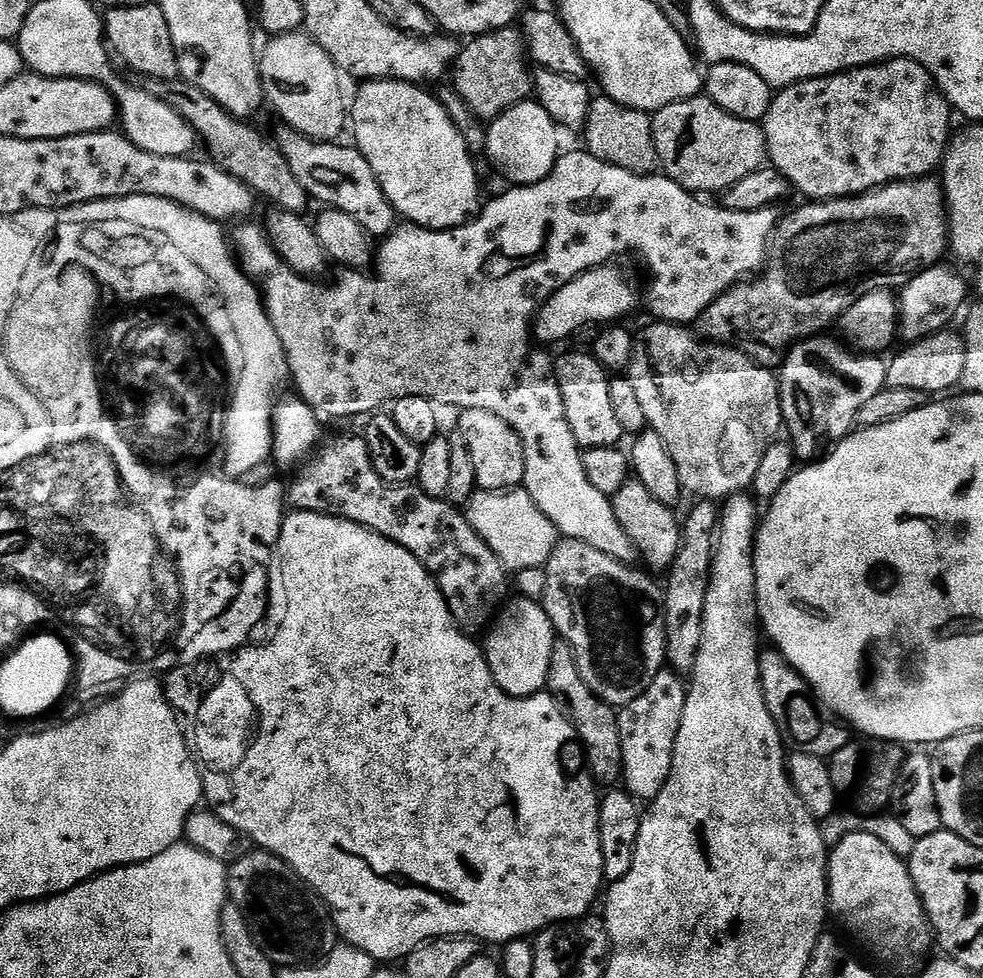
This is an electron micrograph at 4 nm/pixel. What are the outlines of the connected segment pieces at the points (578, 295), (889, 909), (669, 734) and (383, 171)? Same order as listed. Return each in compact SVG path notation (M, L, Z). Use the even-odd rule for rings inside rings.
M606 263L598 268L591 268L588 272L581 272L540 305L540 311L534 317L534 336L541 345L556 344L559 340L574 335L576 328L583 324L604 326L609 322L619 321L616 320L619 316L626 315L638 304L638 292L636 296L631 282L624 277L623 270L612 267L611 263Z
M849 832L835 841L828 854L828 902L833 913L840 915L840 920L873 952L884 960L912 960L920 956L934 940L933 933L920 895L916 892L908 874L907 863L893 854L874 834Z
M661 670L641 688L629 704L618 712L618 734L622 740L623 787L637 801L651 802L666 786L672 765L674 738L686 706L688 689L685 681L671 670Z
M369 80L359 85L360 89L356 92L352 104L350 100L350 132L352 128L352 136L354 139L354 147L366 158L366 162L370 162L370 170L374 170L374 174L378 178L378 182L382 186L382 190L386 194L386 198L392 203L392 207L407 223L416 224L420 228L428 228L431 232L447 232L454 228L459 228L462 224L467 224L473 219L474 213L481 207L480 200L480 180L476 177L476 164L474 156L468 152L466 142L463 136L455 129L453 122L448 117L447 110L440 104L439 99L435 95L432 96L419 84L408 84L404 80Z

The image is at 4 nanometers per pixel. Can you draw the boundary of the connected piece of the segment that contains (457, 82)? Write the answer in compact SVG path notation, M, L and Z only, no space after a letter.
M509 26L499 28L496 32L486 32L483 36L471 37L461 47L450 72L451 83L462 102L484 122L495 120L508 108L529 99L534 92L534 76L531 71L528 73L524 37L514 29Z

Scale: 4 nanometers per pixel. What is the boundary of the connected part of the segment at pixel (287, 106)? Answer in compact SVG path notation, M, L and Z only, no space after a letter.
M303 31L288 32L284 36L273 36L267 41L264 53L258 56L260 85L269 105L276 107L283 123L295 132L312 140L332 142L346 128L346 104L340 101L341 73L336 64L318 46L318 42Z

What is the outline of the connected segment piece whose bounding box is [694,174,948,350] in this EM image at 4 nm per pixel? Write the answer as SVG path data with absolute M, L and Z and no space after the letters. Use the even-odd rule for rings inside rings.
M935 175L917 176L912 180L895 180L880 188L871 188L857 196L842 196L837 200L804 202L789 216L781 215L768 239L768 254L757 278L733 285L723 291L694 322L699 339L713 344L732 346L736 336L749 336L764 348L787 349L801 338L819 333L828 323L839 321L853 302L851 295L832 292L848 288L855 280L871 272L908 272L935 265L946 252L948 217L944 189Z

